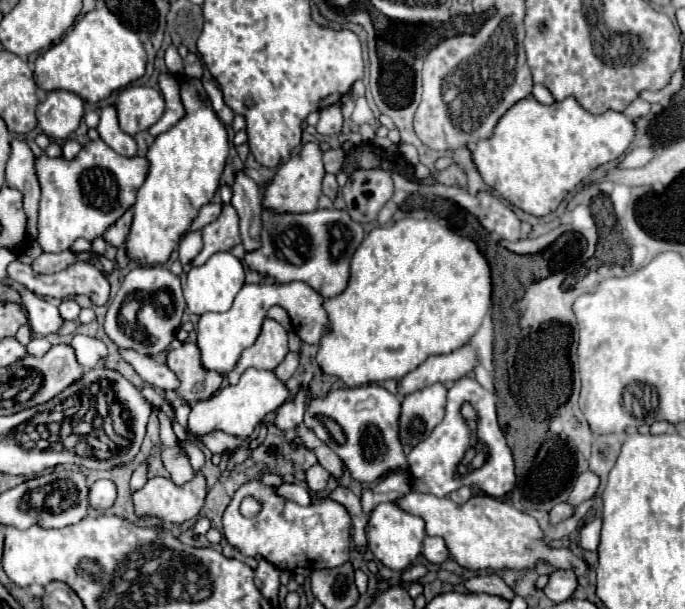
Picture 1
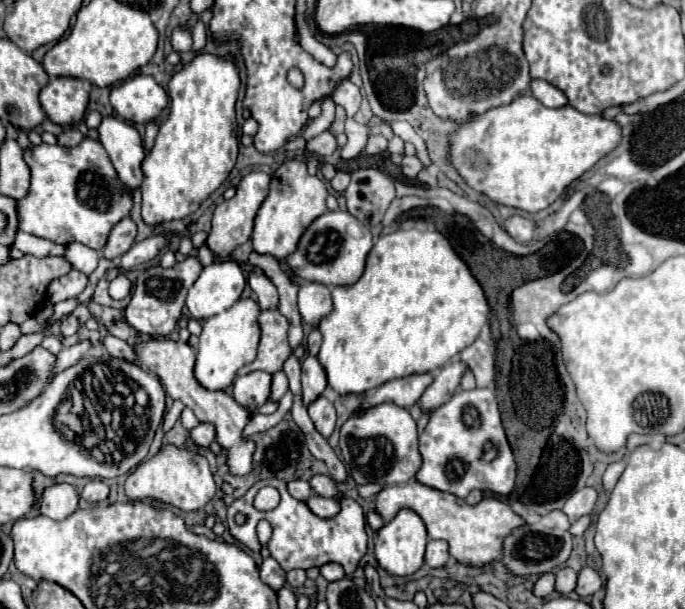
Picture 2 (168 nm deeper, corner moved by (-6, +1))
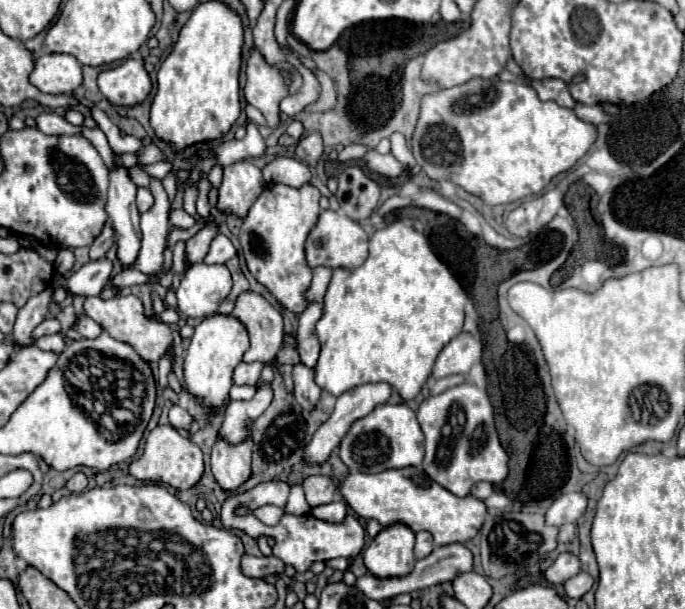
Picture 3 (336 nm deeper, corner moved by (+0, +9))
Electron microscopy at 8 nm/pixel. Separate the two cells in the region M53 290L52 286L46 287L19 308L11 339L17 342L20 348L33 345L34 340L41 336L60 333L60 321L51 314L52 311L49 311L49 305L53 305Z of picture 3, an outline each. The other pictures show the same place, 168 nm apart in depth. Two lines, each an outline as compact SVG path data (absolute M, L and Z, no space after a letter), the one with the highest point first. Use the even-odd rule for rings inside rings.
M52 286L46 287L44 291L29 298L27 303L19 308L11 333L11 339L13 342L17 342L20 348L34 344L31 334L45 318L51 315L52 311L49 311L49 305L51 307L53 305L51 297L53 290Z
M53 314L45 318L41 324L39 324L31 334L31 338L36 340L44 335L53 335L54 333L60 333L61 325L58 319L54 317Z

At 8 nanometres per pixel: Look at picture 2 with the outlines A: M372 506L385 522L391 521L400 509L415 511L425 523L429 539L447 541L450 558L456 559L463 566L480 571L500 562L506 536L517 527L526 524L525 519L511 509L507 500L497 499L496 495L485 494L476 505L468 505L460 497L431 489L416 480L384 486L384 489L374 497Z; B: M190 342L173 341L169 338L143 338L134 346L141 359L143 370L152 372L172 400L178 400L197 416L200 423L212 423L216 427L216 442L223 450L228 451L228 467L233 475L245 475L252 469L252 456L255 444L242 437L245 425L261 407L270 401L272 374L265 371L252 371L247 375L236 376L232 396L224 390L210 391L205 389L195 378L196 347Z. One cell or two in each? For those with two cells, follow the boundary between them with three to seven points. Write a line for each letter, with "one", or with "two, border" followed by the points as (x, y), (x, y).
A: one
B: two, border (233, 396), (242, 406), (251, 416)

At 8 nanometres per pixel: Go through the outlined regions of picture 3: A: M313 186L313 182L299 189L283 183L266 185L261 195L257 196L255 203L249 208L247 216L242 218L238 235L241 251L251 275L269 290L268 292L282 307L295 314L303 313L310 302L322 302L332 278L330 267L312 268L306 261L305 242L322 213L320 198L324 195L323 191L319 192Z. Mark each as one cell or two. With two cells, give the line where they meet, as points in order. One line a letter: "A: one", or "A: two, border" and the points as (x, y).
A: two, border (312, 268), (310, 284), (305, 294), (310, 301)

